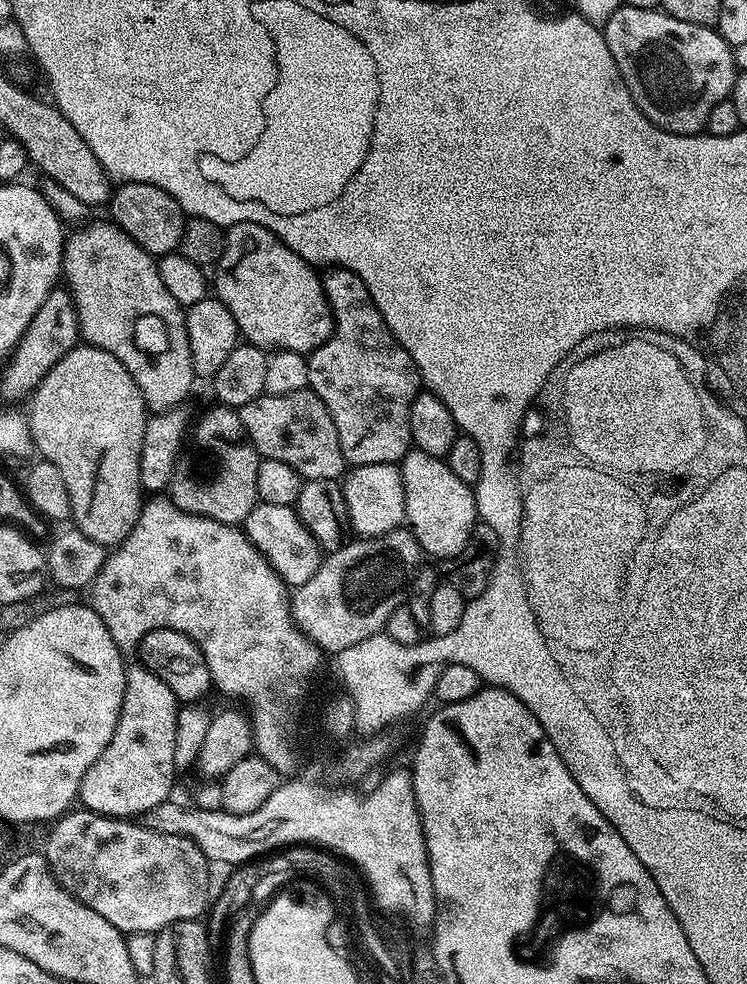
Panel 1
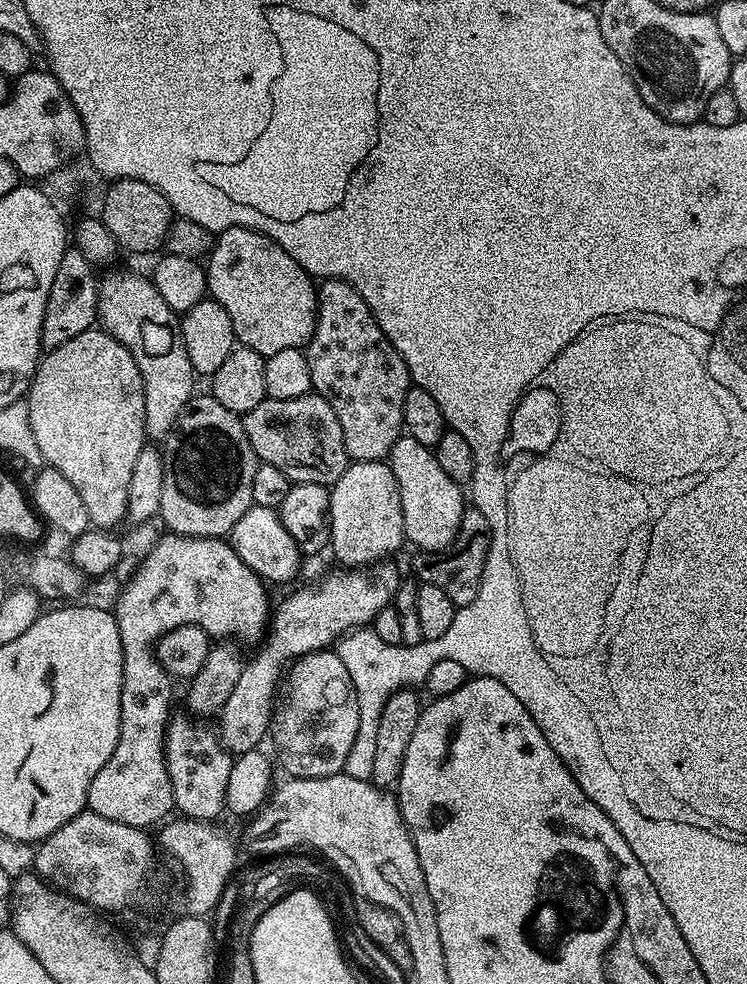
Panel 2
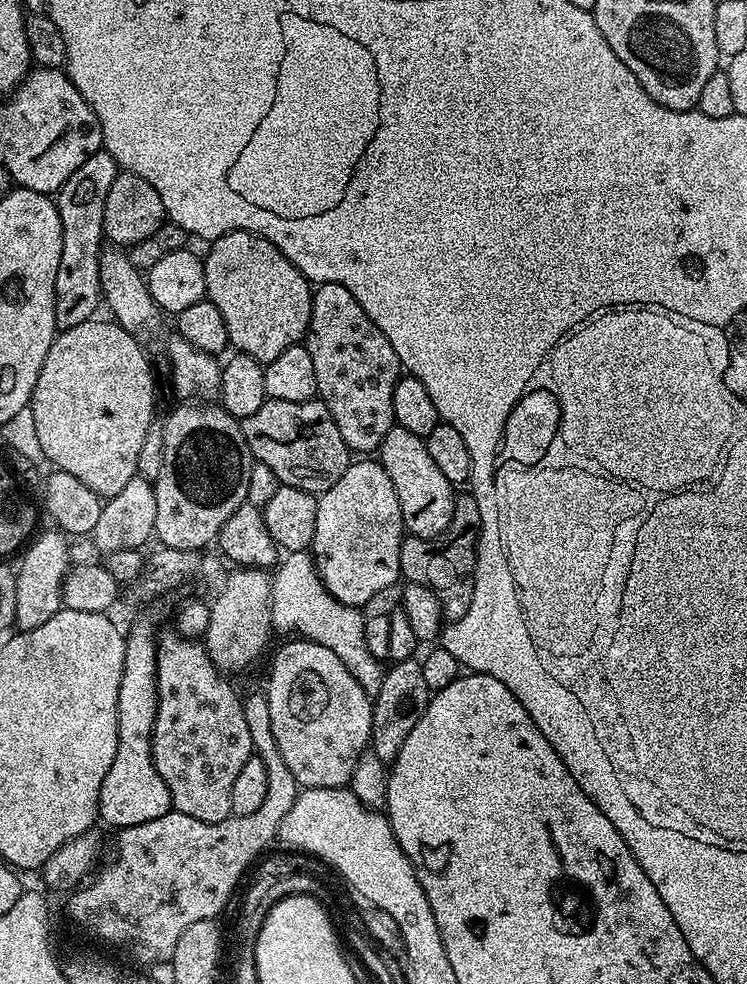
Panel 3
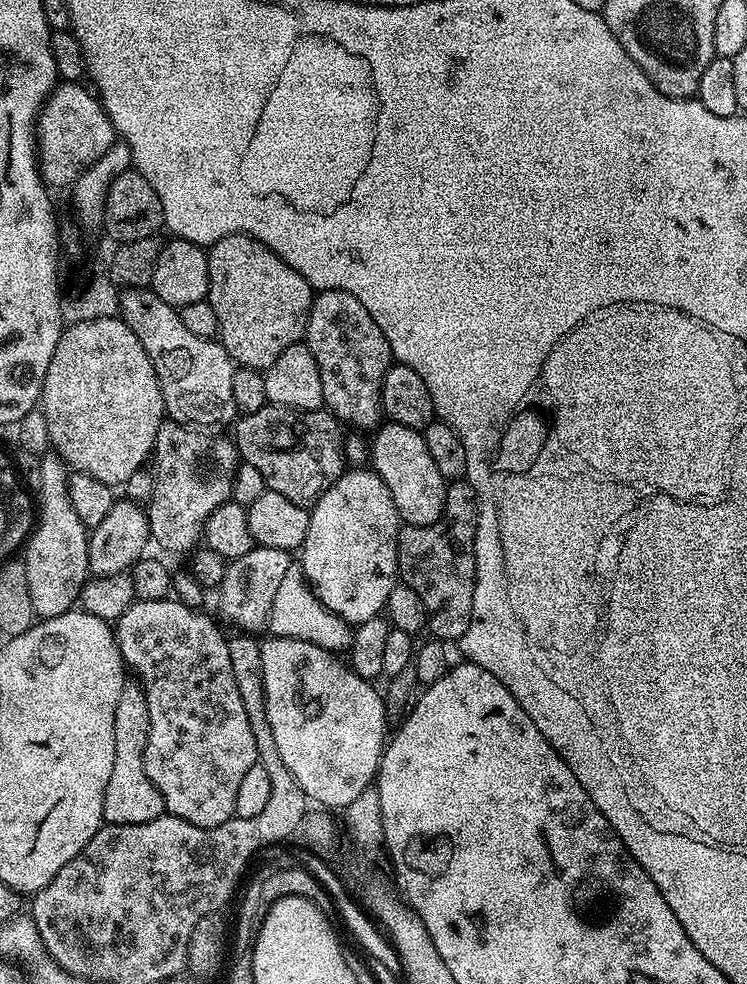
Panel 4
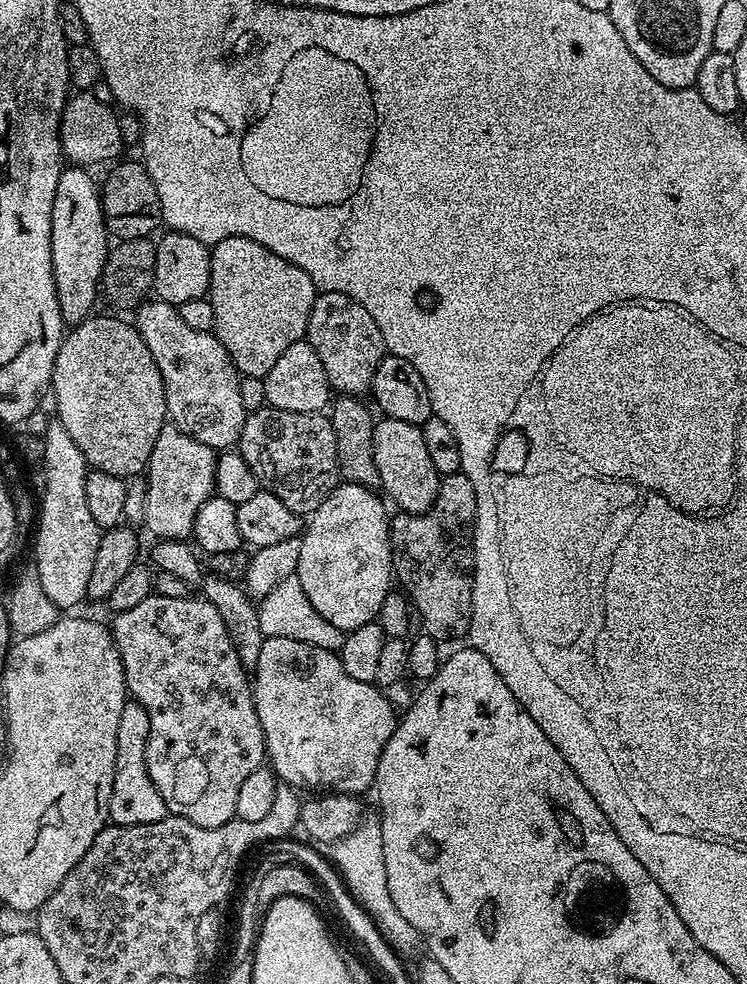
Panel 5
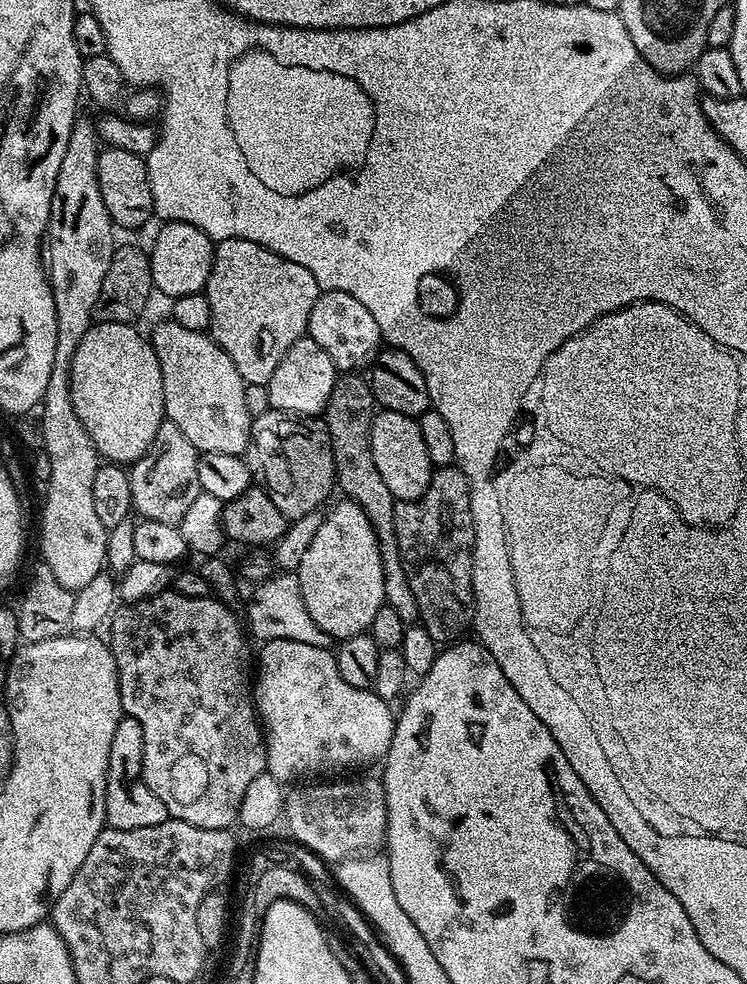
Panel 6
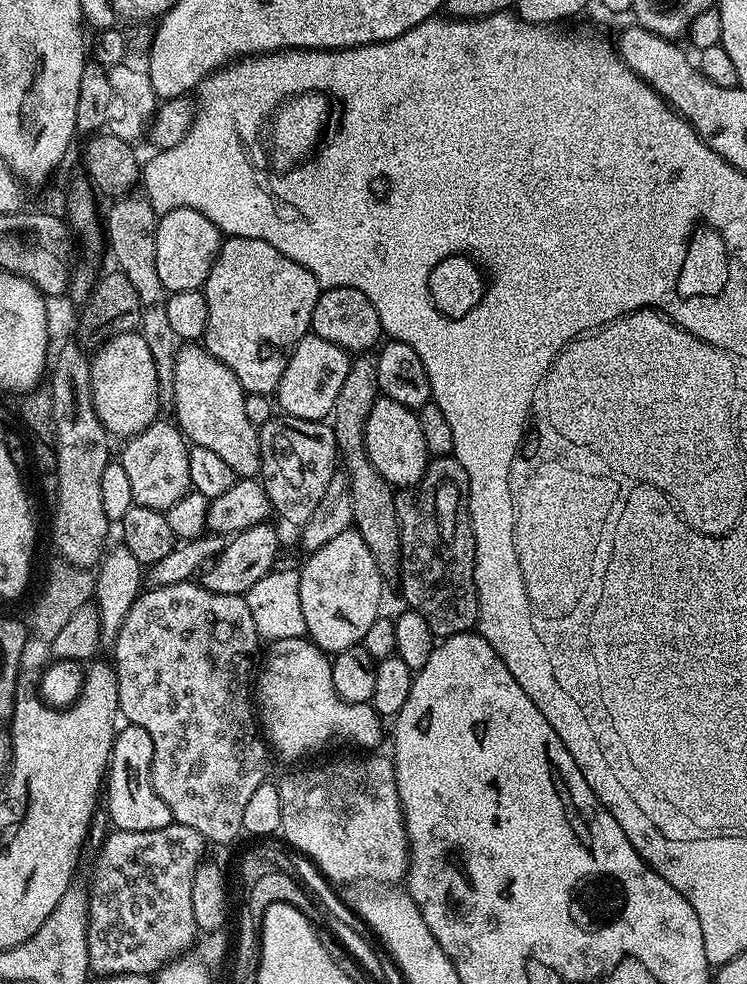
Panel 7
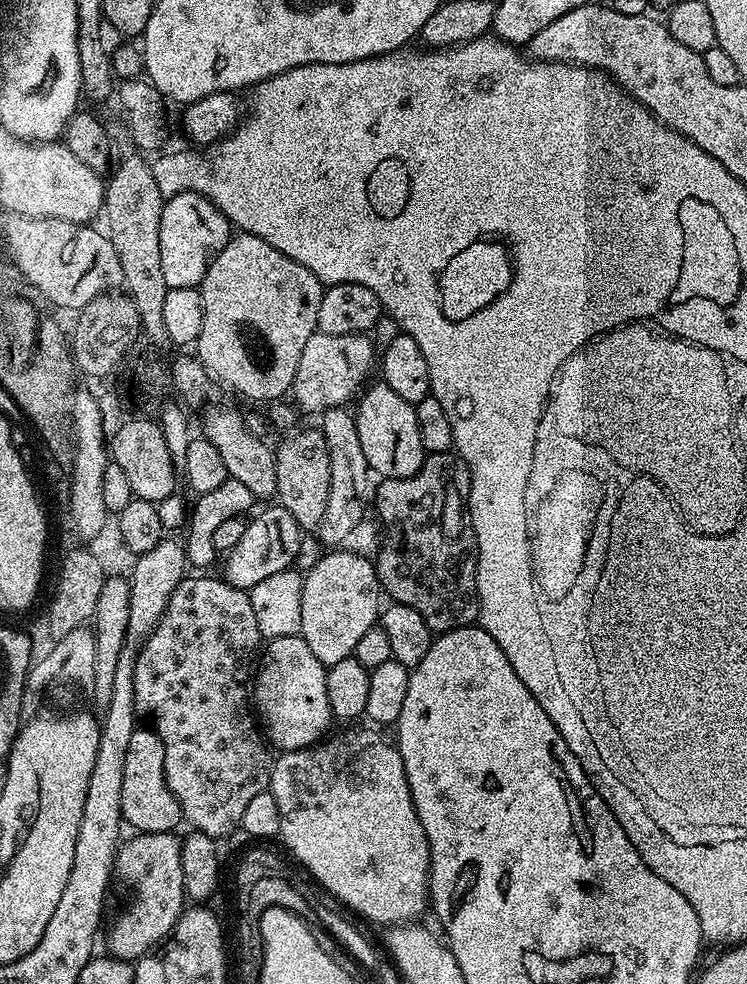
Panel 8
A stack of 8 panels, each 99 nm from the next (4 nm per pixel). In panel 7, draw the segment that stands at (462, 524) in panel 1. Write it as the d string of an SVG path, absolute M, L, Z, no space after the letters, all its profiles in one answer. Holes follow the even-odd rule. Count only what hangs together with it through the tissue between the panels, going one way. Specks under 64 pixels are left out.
M377 398L373 402L373 408L370 410L369 417L365 426L365 448L368 451L370 462L378 474L385 479L385 482L397 489L411 488L424 477L424 472L430 463L430 457L426 450L426 442L422 438L422 426L420 417L413 409L406 406L398 406L398 402Z

